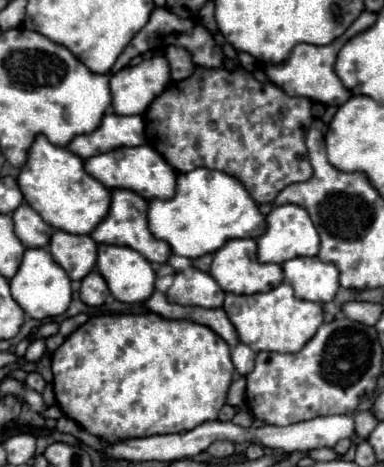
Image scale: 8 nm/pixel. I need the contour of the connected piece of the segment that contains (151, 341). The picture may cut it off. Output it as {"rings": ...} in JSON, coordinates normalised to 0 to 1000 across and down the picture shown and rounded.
{"rings":[[[409,670],[237,679],[138,756],[133,790],[143,854],[164,889],[284,949],[497,923],[529,901],[565,897],[612,794],[602,747],[565,713],[534,696],[430,683]]]}

